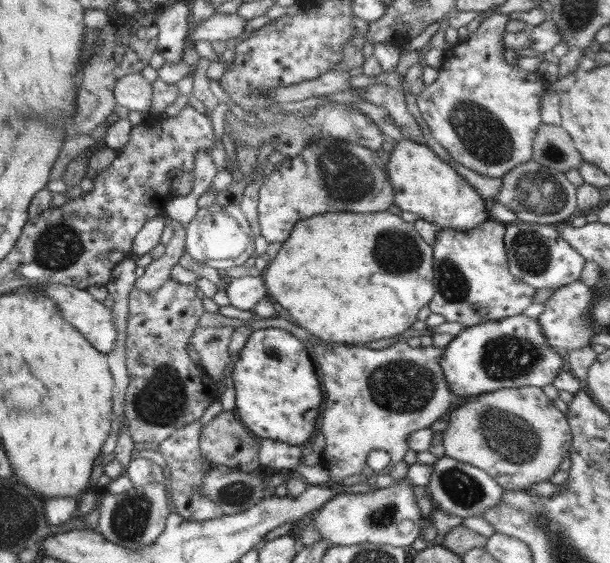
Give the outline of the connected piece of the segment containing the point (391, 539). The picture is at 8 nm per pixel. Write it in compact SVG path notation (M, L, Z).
M403 479L369 493L341 493L322 506L314 526L320 537L330 541L332 546L354 546L360 543L411 547L419 537L422 527L422 513L415 499L413 483Z

